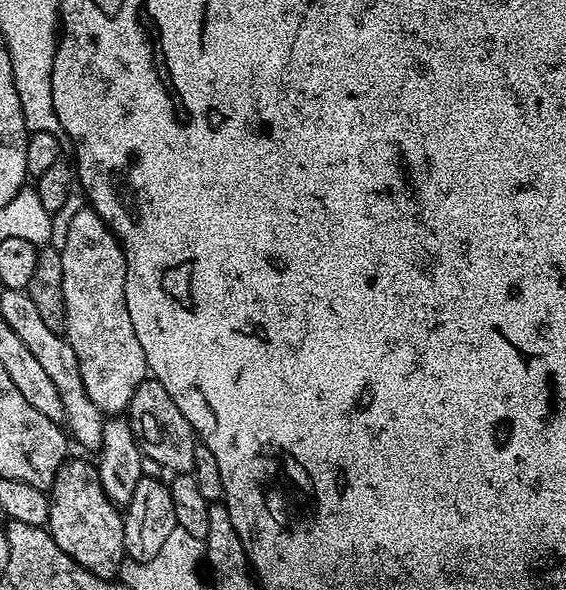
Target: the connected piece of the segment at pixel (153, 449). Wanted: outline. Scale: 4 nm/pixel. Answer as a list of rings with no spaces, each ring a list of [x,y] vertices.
[[[145,379],[134,391],[130,406],[130,420],[138,427],[141,454],[158,463],[169,474],[192,473],[196,465],[198,438],[192,424],[178,411],[178,403],[170,399],[170,391],[154,379]]]

